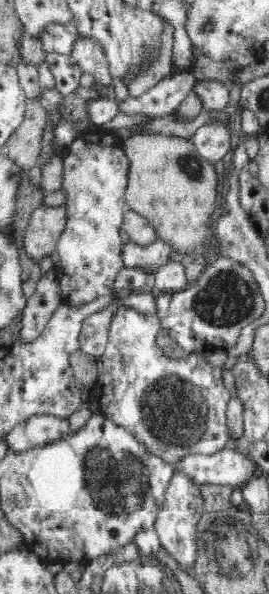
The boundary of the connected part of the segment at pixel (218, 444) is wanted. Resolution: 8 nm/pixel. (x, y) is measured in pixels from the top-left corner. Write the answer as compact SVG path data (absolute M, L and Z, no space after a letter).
M119 308L119 312L115 312L105 350L96 360L98 378L92 390L98 401L97 412L125 427L150 453L169 463L177 464L192 455L215 455L229 445L226 406L231 392L223 385L219 368L208 363L202 353L166 356L157 345L160 327L155 312L141 313L130 308Z

